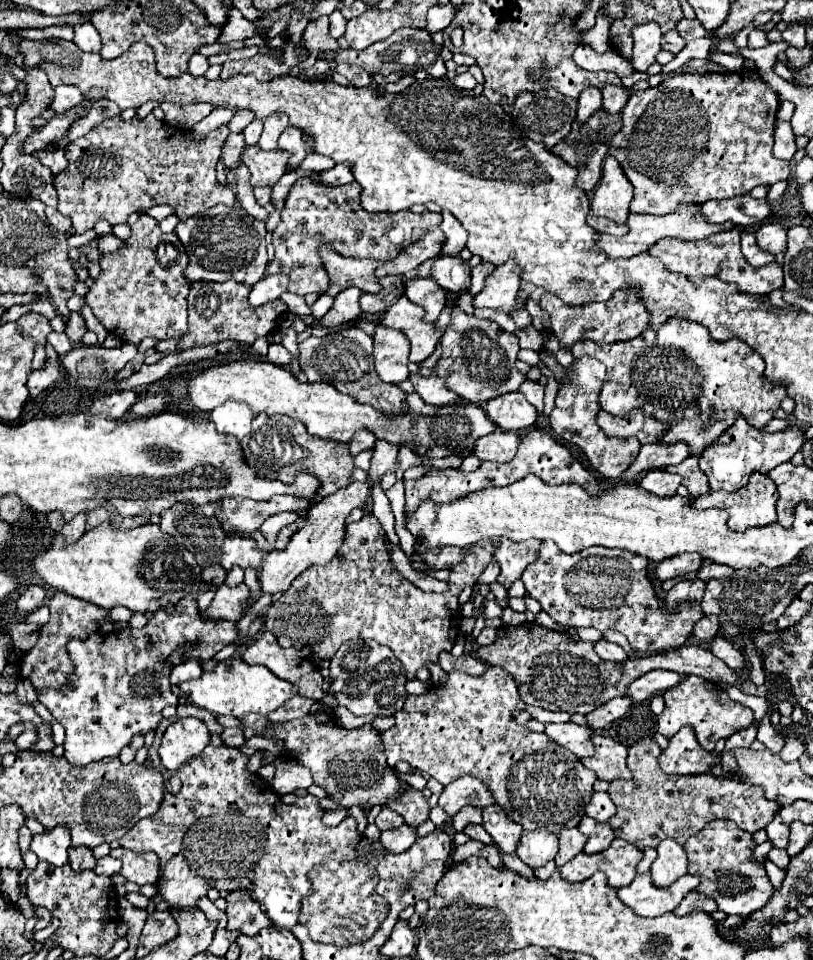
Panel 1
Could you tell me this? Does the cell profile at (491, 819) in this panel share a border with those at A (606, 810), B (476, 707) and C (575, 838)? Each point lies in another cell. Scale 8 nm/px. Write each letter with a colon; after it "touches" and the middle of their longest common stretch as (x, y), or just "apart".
A: apart
B: touches (508, 816)
C: apart

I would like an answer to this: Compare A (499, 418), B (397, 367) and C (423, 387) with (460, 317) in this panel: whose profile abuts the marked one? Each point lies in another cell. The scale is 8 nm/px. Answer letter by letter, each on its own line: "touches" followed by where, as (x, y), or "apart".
A: touches (500, 394)
B: apart
C: touches (448, 386)

